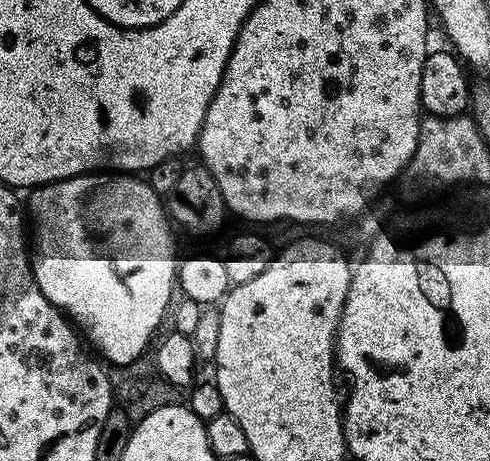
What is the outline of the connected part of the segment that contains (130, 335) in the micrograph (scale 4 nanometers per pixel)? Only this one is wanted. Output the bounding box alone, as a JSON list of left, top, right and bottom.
[26,175,178,367]

